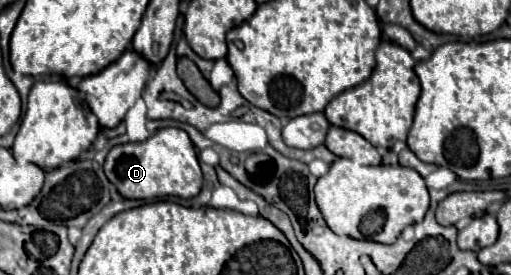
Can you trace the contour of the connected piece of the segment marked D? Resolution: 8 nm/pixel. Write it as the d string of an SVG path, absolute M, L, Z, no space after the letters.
M165 127L139 143L115 145L105 159L105 175L125 199L155 199L165 195L195 197L203 185L195 145L183 129Z

